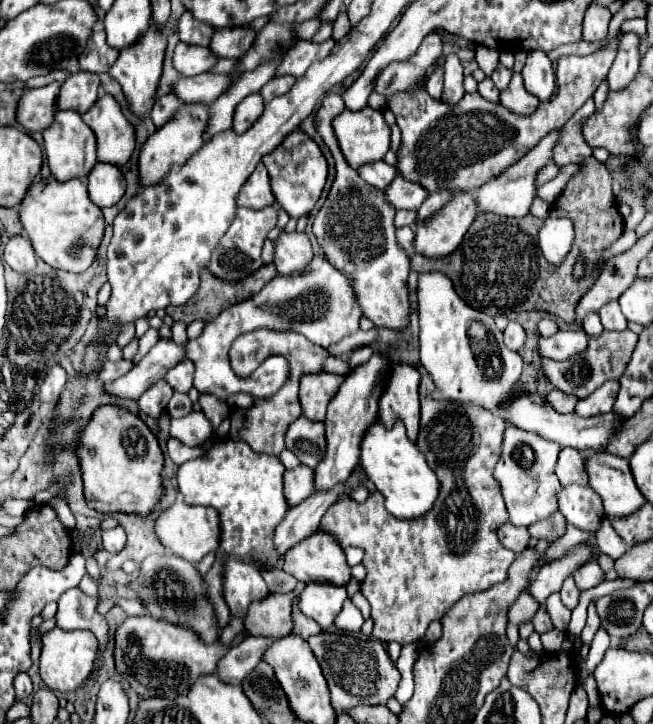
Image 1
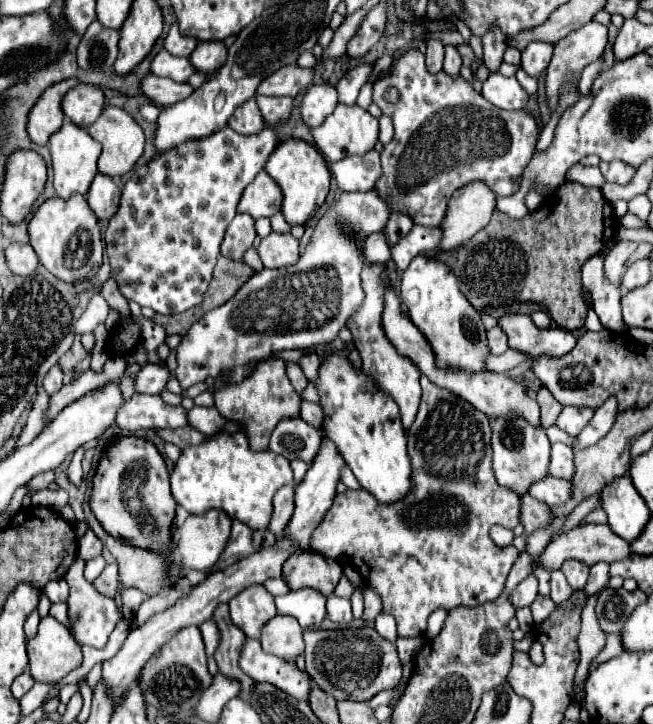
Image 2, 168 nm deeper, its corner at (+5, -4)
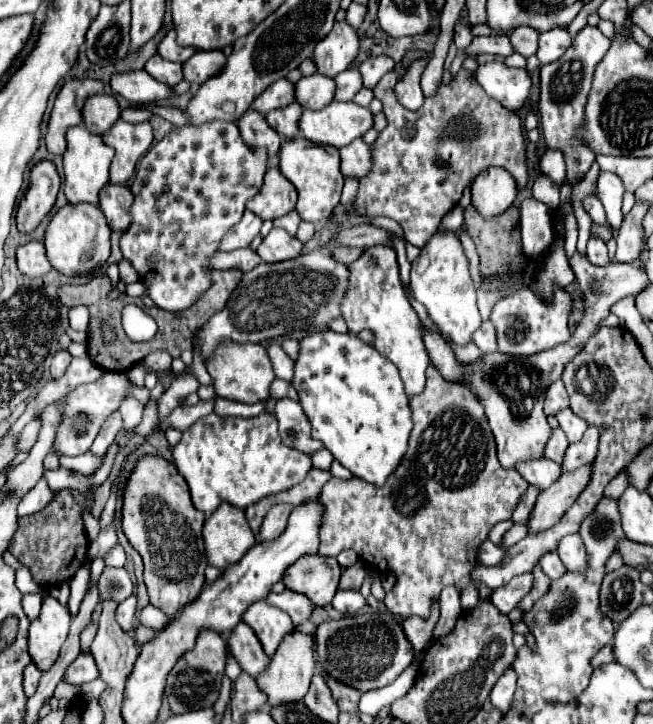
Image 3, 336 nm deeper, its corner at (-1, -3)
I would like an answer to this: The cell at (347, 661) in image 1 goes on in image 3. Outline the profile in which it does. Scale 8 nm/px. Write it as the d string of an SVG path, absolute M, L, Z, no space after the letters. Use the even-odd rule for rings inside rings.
M385 609L329 619L317 627L315 643L319 667L333 679L359 691L387 687L411 665L413 659L413 647L407 641L401 623Z

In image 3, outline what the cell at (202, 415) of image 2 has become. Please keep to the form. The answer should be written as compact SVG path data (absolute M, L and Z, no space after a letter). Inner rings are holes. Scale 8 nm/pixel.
M223 397L215 399L215 413L221 415L221 417L225 417L225 415L231 415L231 417L255 417L255 415L259 415L263 411L265 411L265 401L249 405L249 403L239 403L239 401L233 401L233 399L223 399Z

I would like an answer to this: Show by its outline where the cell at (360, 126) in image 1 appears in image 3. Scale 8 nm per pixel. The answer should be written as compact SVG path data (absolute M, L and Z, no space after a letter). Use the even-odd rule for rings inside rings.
M333 101L319 111L303 111L299 129L305 139L317 145L345 147L353 139L361 137L373 127L373 115L369 109L355 105L353 101Z

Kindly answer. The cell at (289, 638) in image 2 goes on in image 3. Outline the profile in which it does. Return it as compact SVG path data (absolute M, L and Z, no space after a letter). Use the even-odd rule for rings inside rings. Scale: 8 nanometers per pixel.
M299 631L287 635L283 639L283 645L279 645L277 653L273 655L273 659L267 665L267 671L263 671L263 675L257 675L255 681L259 683L259 689L267 695L269 699L269 707L277 707L279 703L293 703L293 701L301 701L307 693L309 681L315 673L315 655L311 649L311 637L303 635Z

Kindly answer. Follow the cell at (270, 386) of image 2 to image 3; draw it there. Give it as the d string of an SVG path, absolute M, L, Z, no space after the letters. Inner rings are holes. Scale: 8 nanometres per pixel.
M223 341L219 343L219 349L215 349L215 355L205 361L205 365L213 379L213 387L217 395L227 399L237 399L241 403L257 403L269 397L269 387L275 379L275 373L271 369L271 361L267 357L265 345L255 345L255 343L241 345L235 341Z

